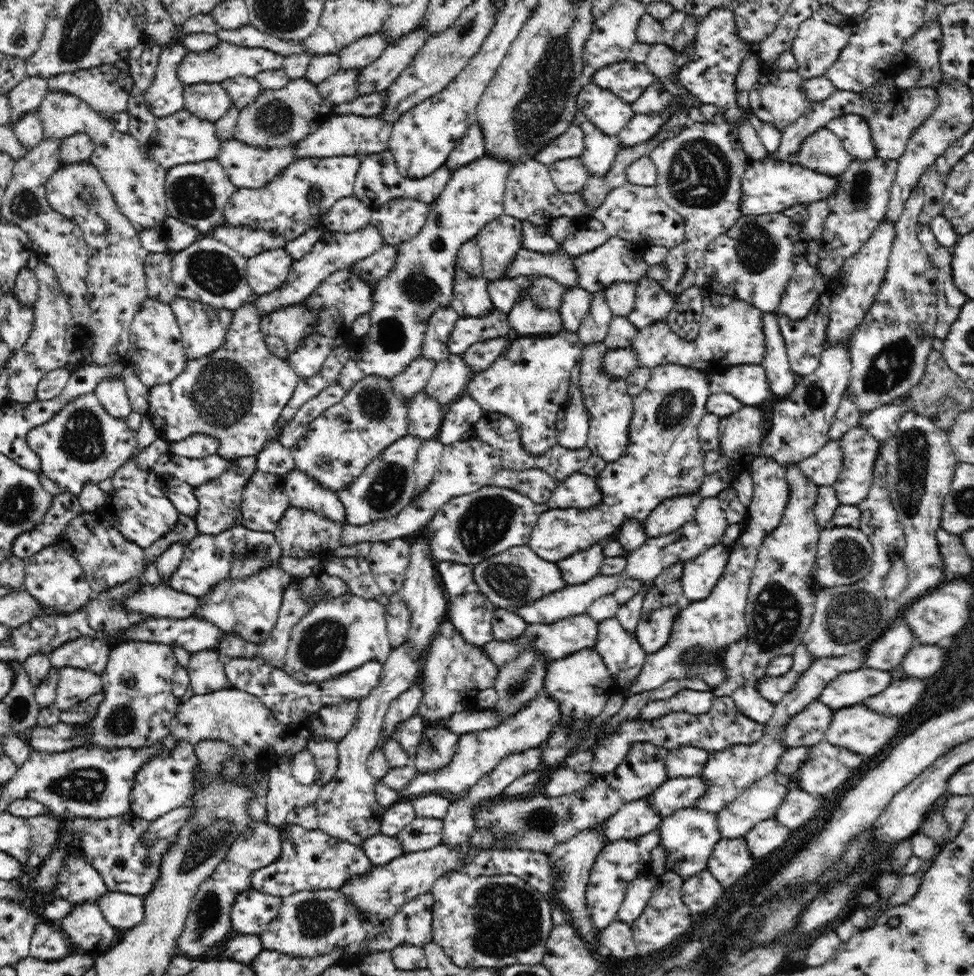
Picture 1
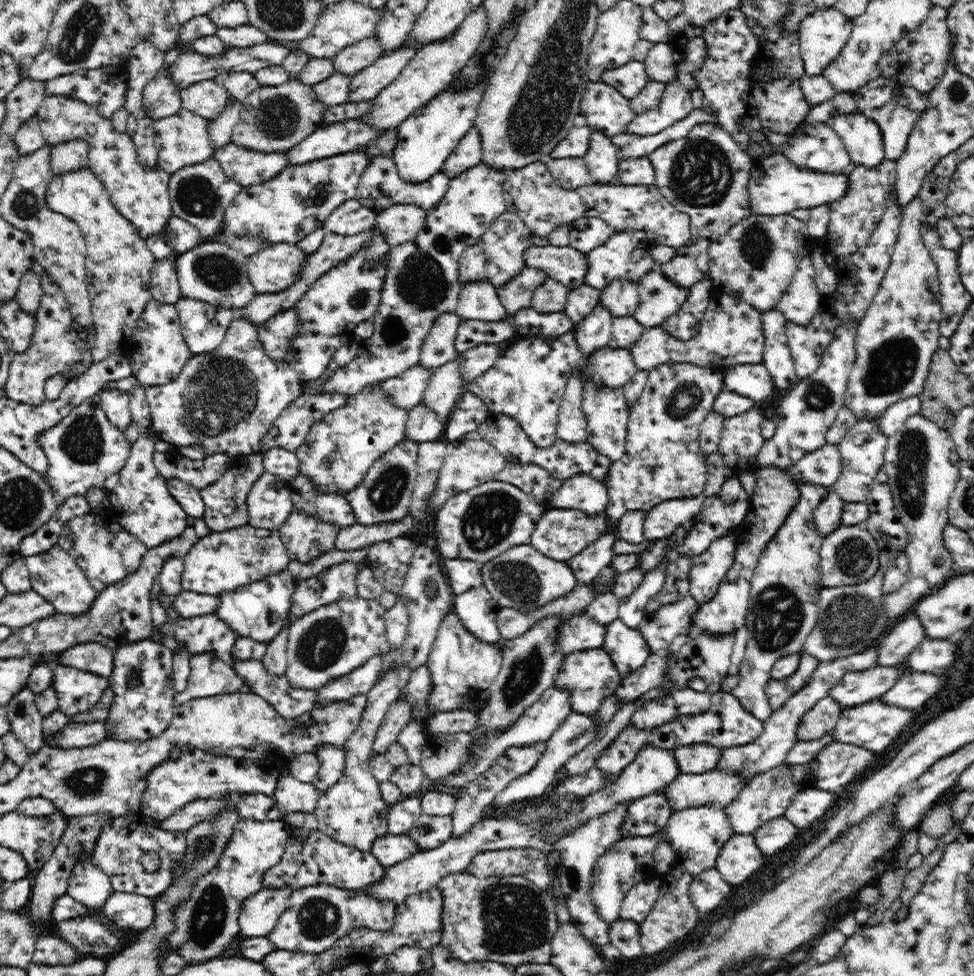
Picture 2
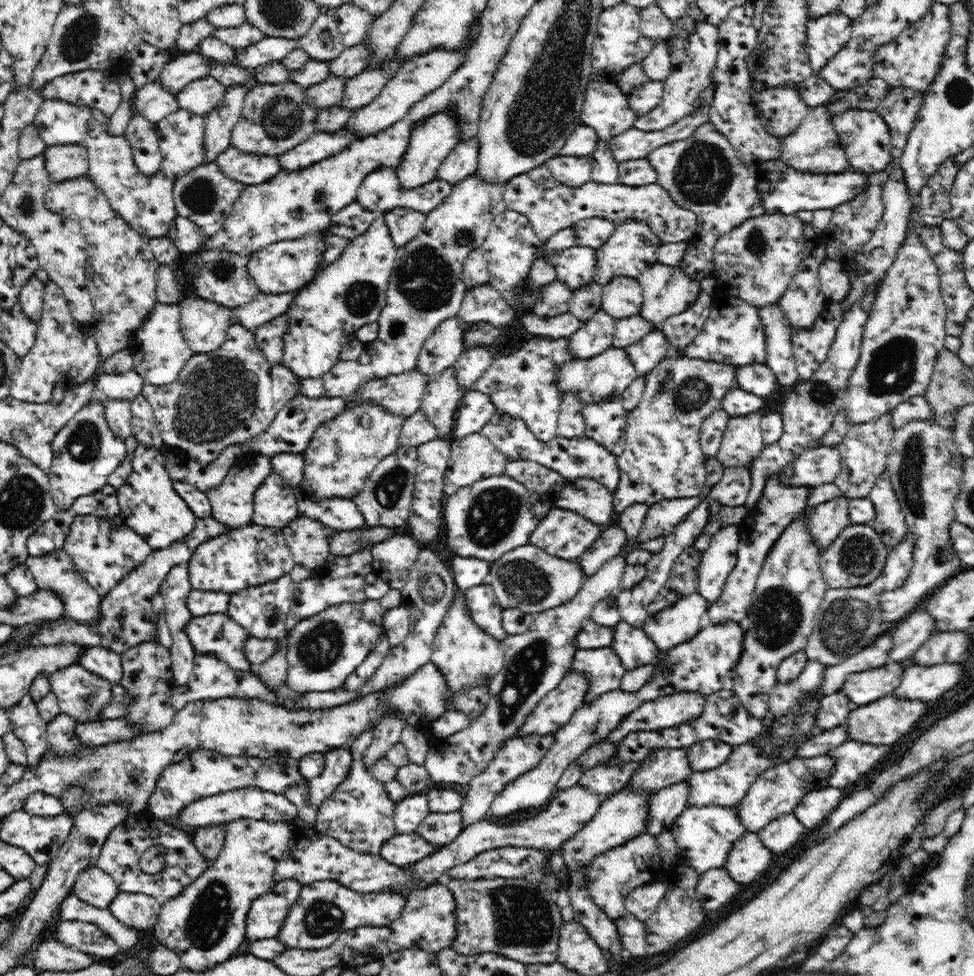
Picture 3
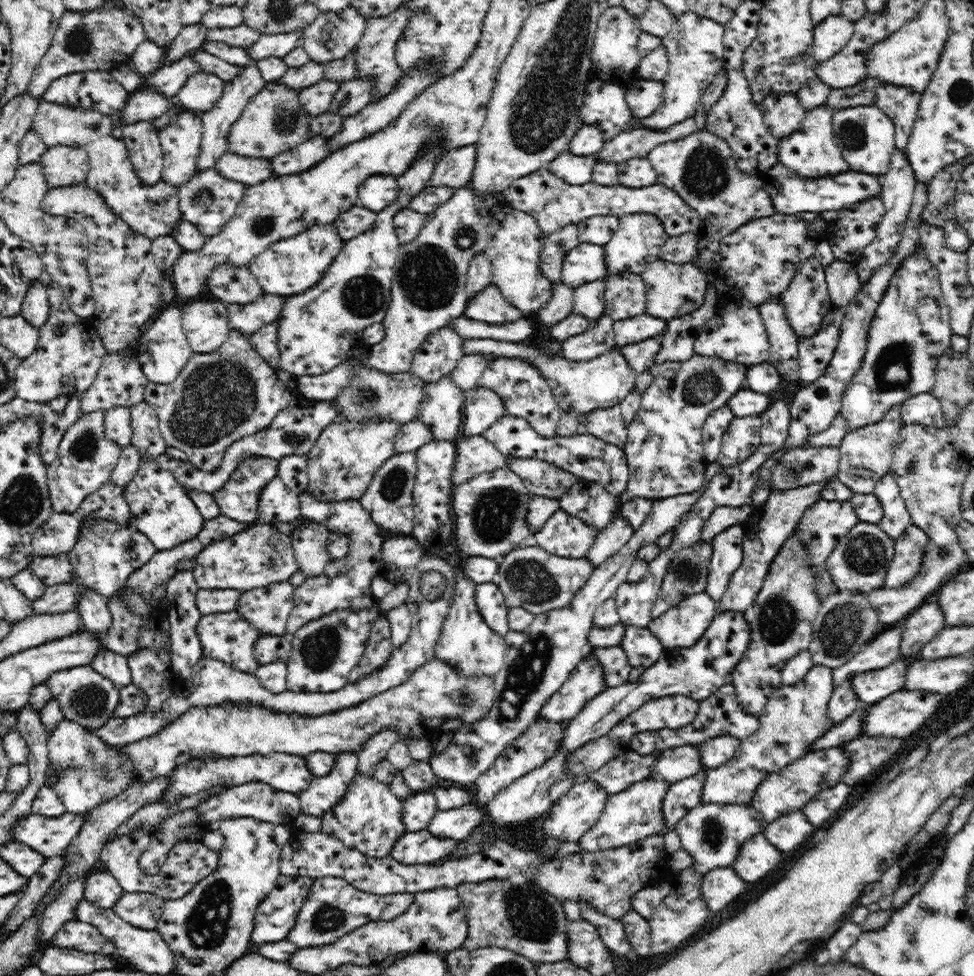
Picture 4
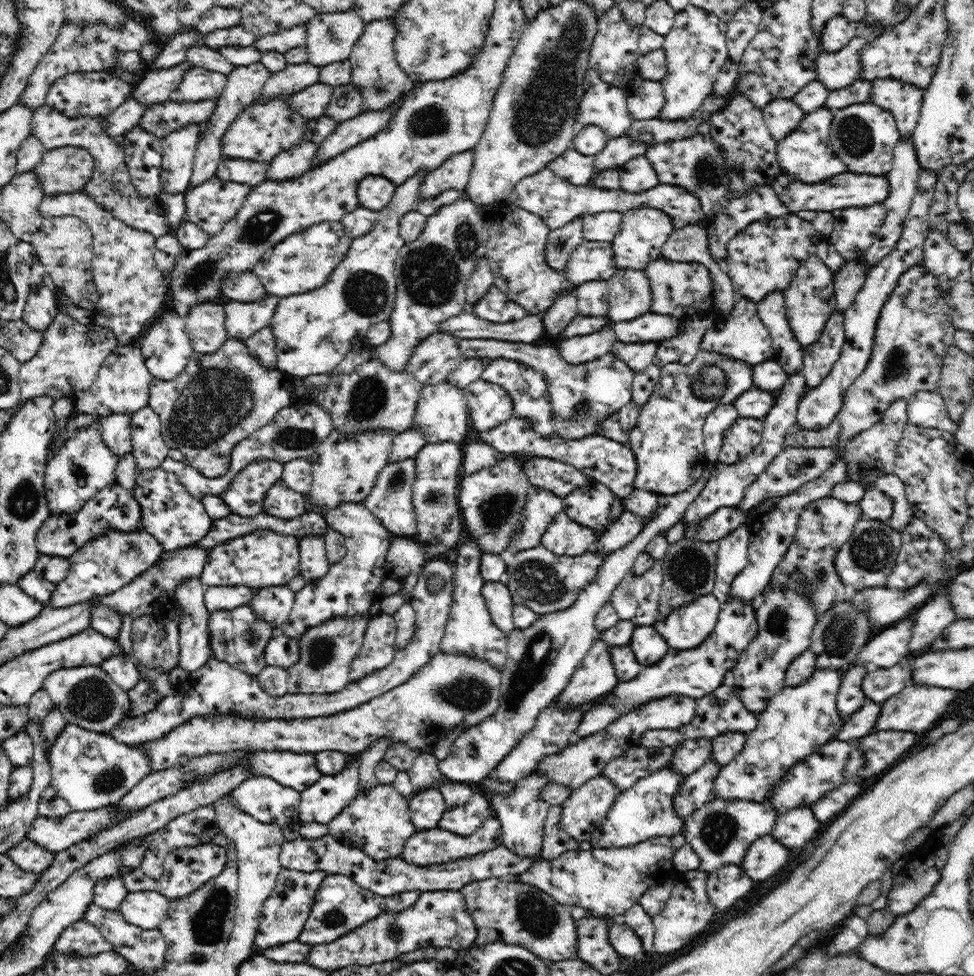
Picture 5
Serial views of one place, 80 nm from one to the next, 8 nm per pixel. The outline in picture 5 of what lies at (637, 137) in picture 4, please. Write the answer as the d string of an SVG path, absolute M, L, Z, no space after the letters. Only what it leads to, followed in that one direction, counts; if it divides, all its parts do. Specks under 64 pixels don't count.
M628 134L608 139L606 146L594 155L595 174L606 170L606 168L622 166L632 157L644 156L651 146L652 144L649 144L649 142L630 138Z

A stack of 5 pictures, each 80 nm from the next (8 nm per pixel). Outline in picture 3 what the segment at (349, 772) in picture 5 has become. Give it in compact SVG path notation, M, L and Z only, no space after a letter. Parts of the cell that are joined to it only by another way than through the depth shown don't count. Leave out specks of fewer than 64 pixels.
M348 749L326 750L324 753L324 766L318 776L309 780L310 802L318 809L318 806L334 794L336 786L348 776L352 755Z

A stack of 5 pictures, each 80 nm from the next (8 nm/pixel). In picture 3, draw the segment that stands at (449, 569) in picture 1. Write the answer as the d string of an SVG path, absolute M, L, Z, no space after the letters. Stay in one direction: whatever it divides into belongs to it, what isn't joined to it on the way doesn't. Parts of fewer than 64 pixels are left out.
M454 555L451 559L452 577L456 590L466 591L482 585L488 577L490 562L475 558L462 558Z

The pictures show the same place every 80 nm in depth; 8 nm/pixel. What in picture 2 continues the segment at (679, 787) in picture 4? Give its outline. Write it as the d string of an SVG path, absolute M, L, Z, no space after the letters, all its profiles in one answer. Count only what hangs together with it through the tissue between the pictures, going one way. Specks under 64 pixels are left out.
M656 791L630 801L624 822L620 822L618 826L622 838L652 836L656 832L664 831L664 826L673 813L668 799L664 796L664 791Z

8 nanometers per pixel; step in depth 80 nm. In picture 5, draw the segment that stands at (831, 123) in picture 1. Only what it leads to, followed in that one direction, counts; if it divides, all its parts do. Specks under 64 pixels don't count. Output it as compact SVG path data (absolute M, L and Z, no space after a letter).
M871 102L857 103L848 105L842 109L834 109L832 110L832 114L833 119L830 129L831 143L840 160L843 160L844 164L846 164L847 171L876 176L888 174L893 166L894 147L901 141L900 133L898 133L898 127L892 113Z

